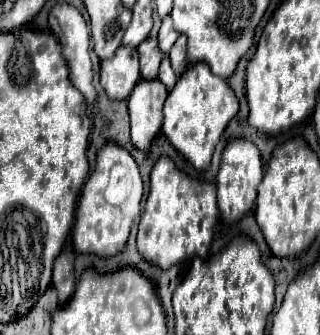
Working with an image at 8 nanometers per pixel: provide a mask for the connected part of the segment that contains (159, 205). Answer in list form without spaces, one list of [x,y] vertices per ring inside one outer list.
[[[161,157],[151,171],[151,191],[139,223],[137,249],[147,263],[157,265],[163,271],[191,257],[207,259],[217,219],[219,209],[215,185],[191,179],[179,171],[169,157]]]

